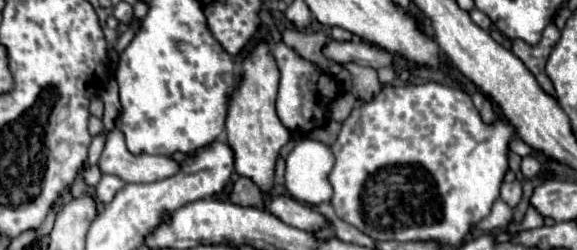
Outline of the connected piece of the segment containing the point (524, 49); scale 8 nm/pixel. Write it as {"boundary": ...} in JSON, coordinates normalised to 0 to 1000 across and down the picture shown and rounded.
{"boundary":[[[953,92],[946,116],[943,116],[943,132],[939,132],[939,156],[936,156],[936,172],[932,180],[912,180],[908,164],[901,164],[901,156],[894,156],[891,172],[887,172],[887,212],[912,260],[912,276],[929,308],[929,324],[932,324],[932,340],[950,372],[950,380],[957,380],[957,388],[964,388],[960,380],[960,348],[957,348],[957,324],[953,324],[953,308],[946,300],[946,284],[943,284],[943,268],[946,268],[946,244],[950,244],[950,220],[953,220],[953,204],[957,204],[957,188],[960,188],[960,172],[971,156],[971,116],[960,100],[960,92]]]}

